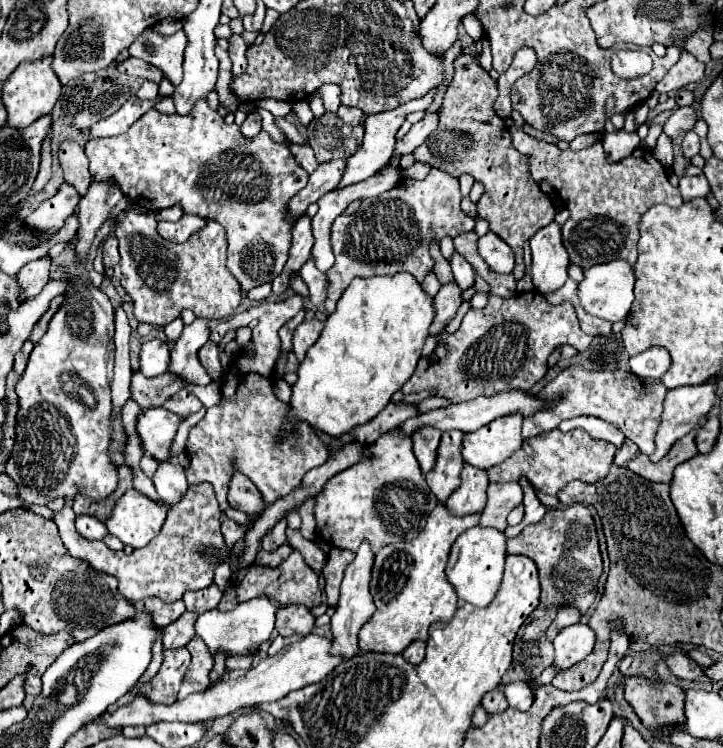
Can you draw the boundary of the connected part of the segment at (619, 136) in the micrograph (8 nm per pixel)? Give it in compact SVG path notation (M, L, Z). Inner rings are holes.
M624 128L618 132L604 132L604 150L612 162L618 162L630 156L640 146L640 136L636 132L626 132Z

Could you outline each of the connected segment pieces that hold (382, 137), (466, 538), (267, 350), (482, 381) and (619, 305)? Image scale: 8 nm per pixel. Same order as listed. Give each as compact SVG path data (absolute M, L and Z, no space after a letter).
M432 88L428 92L428 96L422 96L422 98L414 98L414 100L408 100L404 102L402 106L394 108L394 110L388 110L388 112L378 112L378 114L370 114L366 116L366 122L364 122L364 128L366 128L366 134L364 134L364 142L360 146L360 150L348 158L348 164L346 164L346 170L344 170L344 178L340 182L338 188L342 186L348 186L348 184L356 184L356 182L362 182L366 178L370 178L374 172L378 172L382 166L388 164L388 160L392 158L392 152L394 152L394 146L396 146L396 132L400 130L400 126L404 124L406 116L410 112L416 112L416 110L428 110L432 100L434 100L434 94L436 94L436 88Z
M474 526L468 528L468 532L460 534L452 546L448 560L448 580L452 580L458 598L474 606L488 606L502 584L504 564L506 564L506 536L502 532L496 532L494 528Z
M294 294L294 296L286 298L286 300L280 300L280 302L262 302L260 306L252 306L252 308L248 308L246 312L242 312L242 314L246 314L246 316L254 316L254 318L258 318L258 324L256 324L254 330L252 330L252 352L250 352L250 354L248 354L248 352L242 352L242 354L232 362L232 366L226 370L226 376L224 376L224 386L222 386L222 400L220 400L220 404L208 408L208 410L206 410L206 416L204 416L196 426L192 426L192 430L190 430L190 436L188 436L188 448L186 448L186 450L188 450L188 456L190 456L190 468L186 470L186 478L188 478L190 484L210 482L210 484L214 486L214 492L216 492L216 496L218 496L218 502L220 502L220 508L222 508L222 510L228 508L228 498L226 498L226 494L228 494L228 484L230 484L230 480L232 480L232 472L240 472L240 474L248 476L248 478L256 484L256 488L262 492L264 502L266 502L266 504L272 504L272 502L276 502L278 498L288 496L296 486L300 486L300 482L302 482L302 478L304 478L304 474L306 474L308 470L312 470L312 468L324 464L326 458L328 458L328 448L326 448L326 444L318 440L318 436L312 432L312 428L310 428L308 422L300 420L300 422L294 424L292 432L282 434L282 426L284 426L284 422L288 420L288 414L290 414L292 408L290 408L288 402L278 400L276 394L274 394L274 390L272 390L272 386L274 386L274 366L276 366L276 360L278 360L278 356L280 356L280 336L278 336L278 330L280 330L280 326L282 326L284 322L288 322L292 316L296 316L298 310L302 310L302 304L304 304L304 296L302 296L302 294Z
M522 292L514 298L500 298L490 294L486 308L470 308L456 332L440 332L436 342L436 362L430 362L430 356L424 356L418 362L412 378L402 386L404 394L418 394L422 390L434 390L434 396L446 398L452 404L476 400L480 396L494 396L504 390L530 390L546 372L548 356L560 344L572 344L576 350L584 352L590 346L592 338L582 332L572 304L564 302L560 306L550 306L538 292Z
M614 260L608 264L596 264L584 270L584 280L578 284L578 298L582 308L602 320L608 322L624 322L630 306L634 302L634 268L624 260Z

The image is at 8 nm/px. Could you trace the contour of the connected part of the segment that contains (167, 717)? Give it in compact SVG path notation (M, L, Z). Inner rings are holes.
M308 634L300 642L294 642L294 644L286 646L286 648L282 648L276 656L256 662L248 670L248 674L238 678L238 680L216 682L206 692L188 696L182 702L174 702L170 706L154 704L148 698L138 696L134 702L118 708L114 714L106 712L104 716L100 716L102 720L98 718L96 722L104 722L104 724L114 728L114 726L150 726L150 724L162 722L162 720L164 722L198 722L198 720L226 716L226 714L236 712L240 708L256 706L260 702L278 700L278 698L286 696L292 690L300 690L300 688L304 688L308 684L324 680L324 676L328 676L342 662L340 656L330 654L330 652L332 652L332 638L318 636L318 634Z

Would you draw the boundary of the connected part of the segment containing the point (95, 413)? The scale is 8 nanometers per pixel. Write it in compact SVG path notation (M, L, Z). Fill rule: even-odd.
M68 274L68 280L72 284L72 288L68 290L66 302L62 304L62 308L56 312L56 316L50 320L48 332L40 338L40 342L34 346L28 366L22 374L22 378L16 384L16 394L18 394L18 414L16 414L16 442L12 448L12 454L6 462L4 472L16 482L18 486L18 496L20 500L24 500L24 504L36 506L36 504L48 504L56 498L68 498L74 500L78 494L86 494L90 498L94 498L96 502L108 498L110 494L114 494L116 486L118 486L118 468L112 462L112 454L110 454L110 444L112 444L112 426L114 426L114 418L112 418L112 396L110 396L110 384L112 384L112 376L114 376L114 308L108 300L108 296L104 292L100 292L96 286L92 286L90 282L84 282L72 274Z

